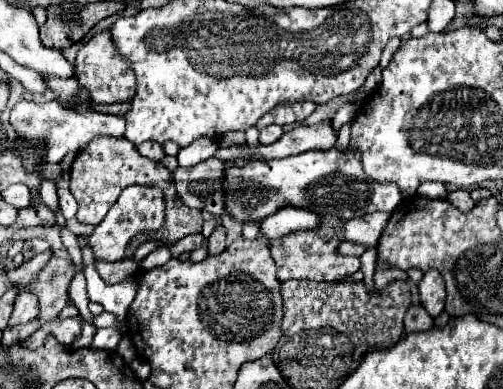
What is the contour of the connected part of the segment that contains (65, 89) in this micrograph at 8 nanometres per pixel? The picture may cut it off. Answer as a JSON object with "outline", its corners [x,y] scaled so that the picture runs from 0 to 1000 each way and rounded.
{"outline":[[[80,190],[87,206],[91,206],[91,216],[95,216],[95,226],[103,226],[103,231],[111,231],[111,242],[115,242],[115,257],[127,257],[127,262],[143,262],[143,252],[155,242],[155,231],[159,231],[159,221],[155,221],[155,211],[147,206],[147,201],[139,201],[139,206],[123,206],[123,201],[115,201],[115,195],[103,195],[103,190]]]}

